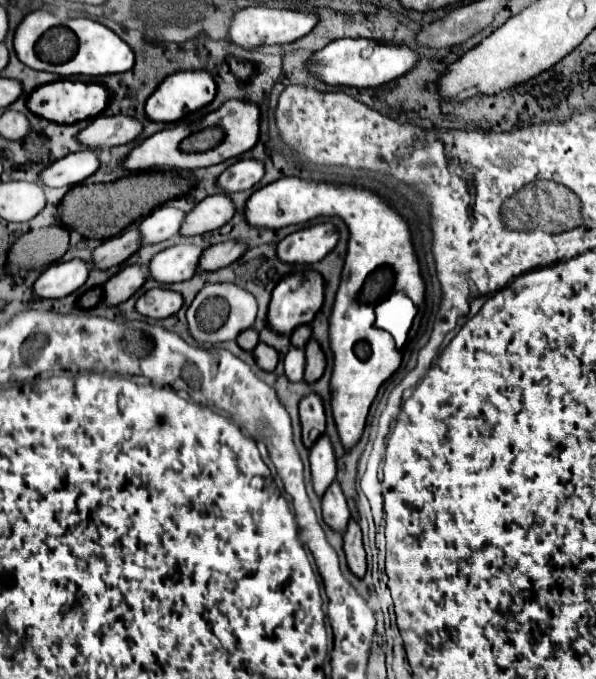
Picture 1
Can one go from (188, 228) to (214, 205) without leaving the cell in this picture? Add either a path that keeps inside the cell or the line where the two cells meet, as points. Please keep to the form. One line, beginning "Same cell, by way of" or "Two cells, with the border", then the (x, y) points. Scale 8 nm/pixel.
Same cell, by way of (201, 218)

